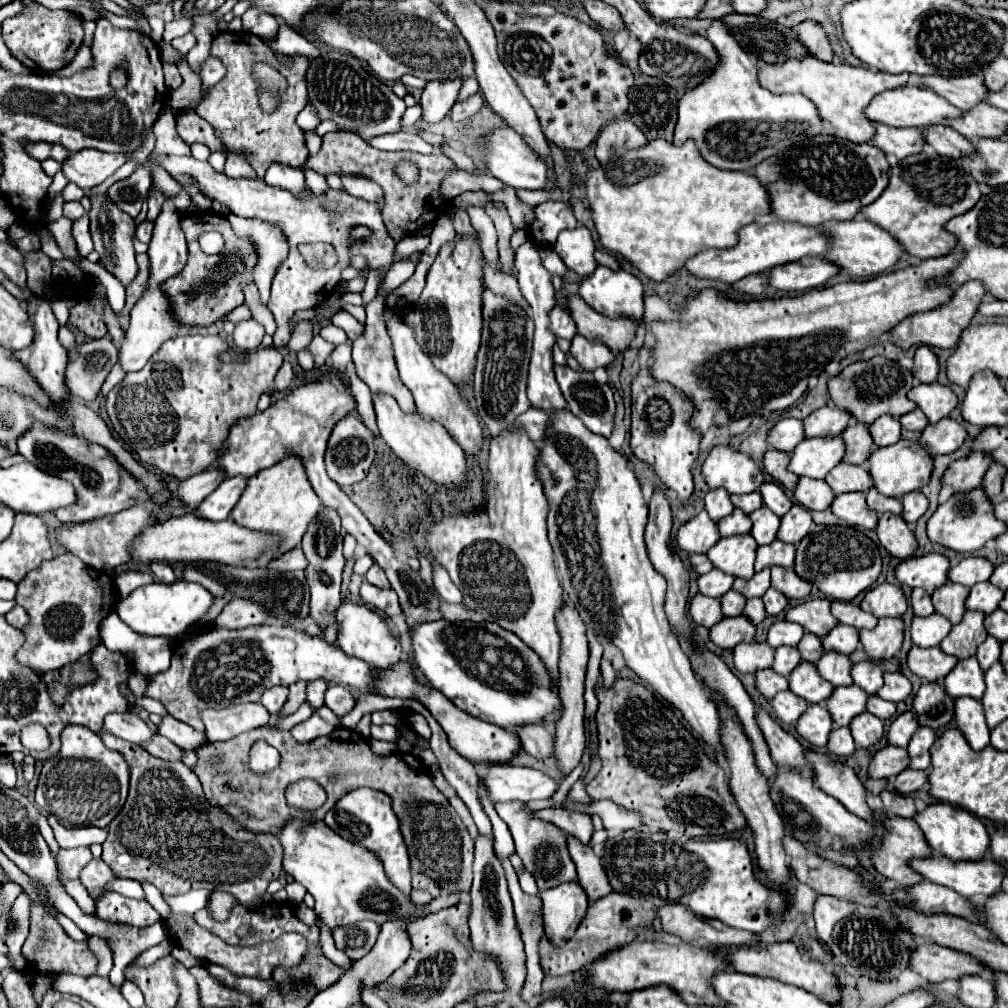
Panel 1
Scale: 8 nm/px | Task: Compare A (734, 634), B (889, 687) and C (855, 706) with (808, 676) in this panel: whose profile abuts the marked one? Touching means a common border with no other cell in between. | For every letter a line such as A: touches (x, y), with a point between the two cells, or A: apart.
A: apart
B: apart
C: touches (829, 696)

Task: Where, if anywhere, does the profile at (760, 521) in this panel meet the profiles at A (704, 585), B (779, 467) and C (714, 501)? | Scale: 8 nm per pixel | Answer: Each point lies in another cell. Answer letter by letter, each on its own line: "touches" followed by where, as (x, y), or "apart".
A: apart
B: apart
C: apart

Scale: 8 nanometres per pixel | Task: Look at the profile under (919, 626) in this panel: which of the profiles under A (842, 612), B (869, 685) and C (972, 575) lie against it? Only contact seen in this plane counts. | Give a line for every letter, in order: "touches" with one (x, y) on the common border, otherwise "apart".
A: apart
B: apart
C: apart

